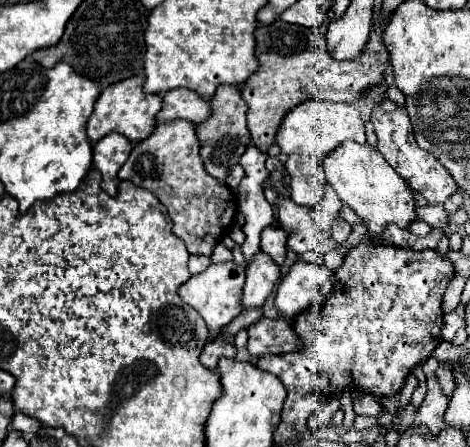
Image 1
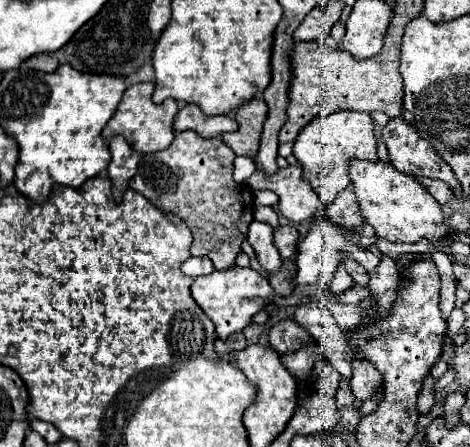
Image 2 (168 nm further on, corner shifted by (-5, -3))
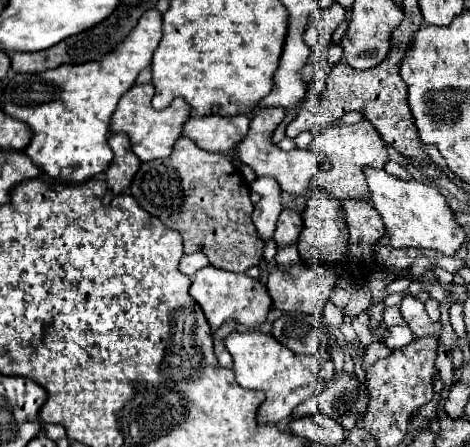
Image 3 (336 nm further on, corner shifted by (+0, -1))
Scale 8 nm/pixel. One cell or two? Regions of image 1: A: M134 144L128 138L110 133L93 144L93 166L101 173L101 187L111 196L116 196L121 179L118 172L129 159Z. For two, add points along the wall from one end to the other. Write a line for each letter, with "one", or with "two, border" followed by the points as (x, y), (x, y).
A: one

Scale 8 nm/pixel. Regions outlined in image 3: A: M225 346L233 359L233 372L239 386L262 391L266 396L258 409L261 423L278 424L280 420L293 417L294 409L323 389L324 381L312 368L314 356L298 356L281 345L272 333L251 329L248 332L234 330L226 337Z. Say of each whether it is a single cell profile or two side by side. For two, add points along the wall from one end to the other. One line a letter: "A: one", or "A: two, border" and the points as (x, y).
A: one

